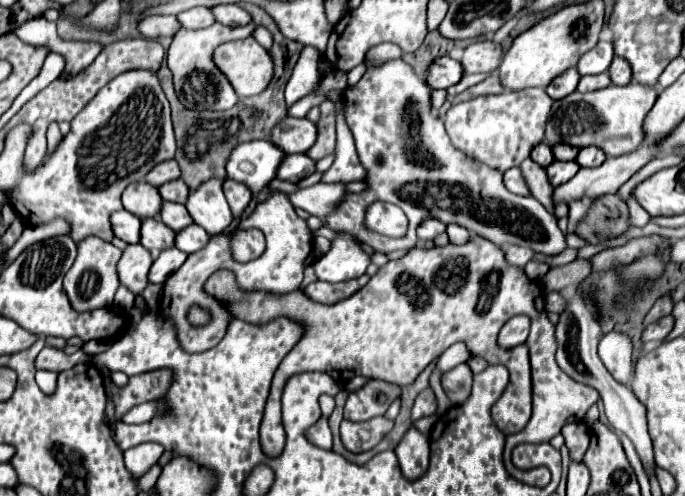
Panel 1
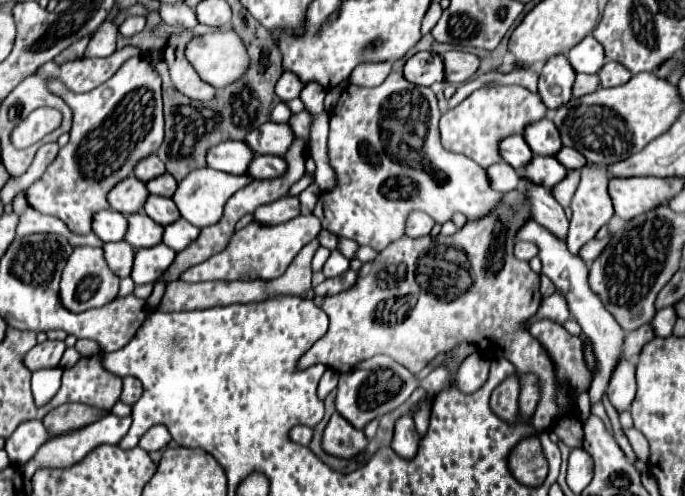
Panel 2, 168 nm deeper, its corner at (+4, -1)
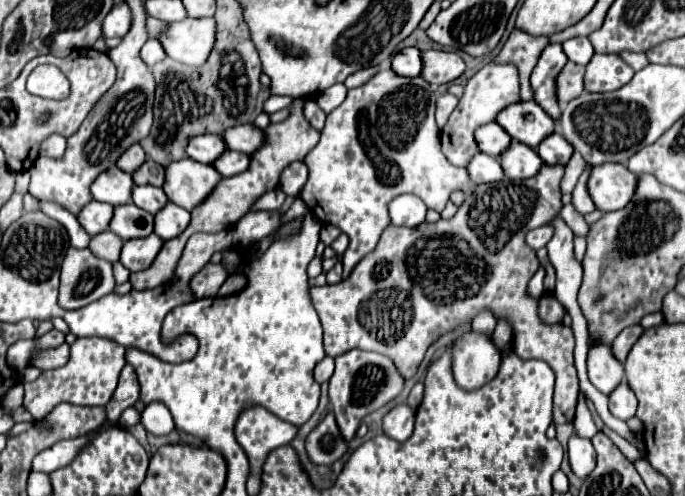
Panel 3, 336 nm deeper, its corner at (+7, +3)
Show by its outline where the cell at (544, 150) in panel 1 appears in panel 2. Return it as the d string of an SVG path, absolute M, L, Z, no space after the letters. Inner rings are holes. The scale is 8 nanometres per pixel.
M516 135L516 137L506 137L500 143L500 153L504 157L506 163L510 163L518 173L524 171L524 167L528 165L528 161L532 161L532 149L528 149L528 143L524 141L524 137Z

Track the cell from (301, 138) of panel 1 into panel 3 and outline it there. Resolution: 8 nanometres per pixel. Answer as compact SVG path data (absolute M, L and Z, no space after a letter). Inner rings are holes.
M253 123L237 125L233 129L225 129L223 141L225 141L227 149L251 155L253 151L257 151L261 147L261 143L263 143L263 131L259 131Z

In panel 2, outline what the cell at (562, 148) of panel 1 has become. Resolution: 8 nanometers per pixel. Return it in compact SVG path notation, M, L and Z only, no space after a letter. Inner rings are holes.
M542 119L542 121L528 125L526 131L524 131L524 139L530 145L534 155L552 157L562 149L560 133L550 119Z

